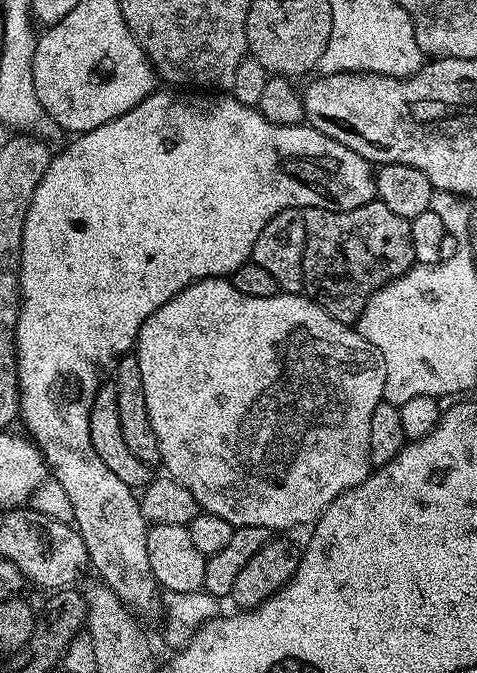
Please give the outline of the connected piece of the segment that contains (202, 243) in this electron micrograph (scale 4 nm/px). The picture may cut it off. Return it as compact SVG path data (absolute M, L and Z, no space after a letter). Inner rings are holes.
M164 91L168 92L151 92L145 100L138 102L138 106L134 106L134 110L126 110L126 114L114 118L114 122L106 122L106 126L79 133L69 148L61 147L61 152L57 151L53 155L46 174L42 174L42 182L38 182L38 190L34 190L30 210L26 210L20 251L20 313L16 323L16 377L20 383L19 419L22 424L24 420L25 426L28 427L27 435L44 455L44 463L50 469L51 479L57 480L62 490L66 490L66 495L70 497L67 507L72 511L74 526L82 534L82 542L86 542L89 565L93 569L96 567L102 583L114 590L114 594L118 594L122 603L127 604L140 618L145 618L144 616L150 615L158 608L158 585L150 570L150 554L146 554L146 538L150 524L144 519L137 493L106 467L106 462L102 462L102 458L98 458L98 453L94 451L94 442L90 442L90 406L102 383L100 364L111 365L121 356L129 355L133 351L136 335L142 330L142 322L146 322L146 318L150 318L154 310L170 302L174 294L178 294L196 280L231 277L234 270L249 263L254 242L258 242L262 226L266 226L266 222L274 218L274 214L287 208L329 208L339 212L358 210L358 206L366 206L376 199L373 165L354 154L354 150L342 146L342 142L329 140L326 134L307 123L278 126L267 120L259 108L238 102L231 94Z

